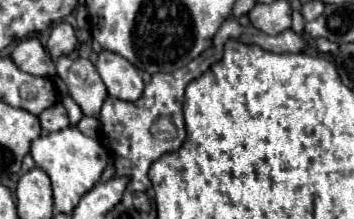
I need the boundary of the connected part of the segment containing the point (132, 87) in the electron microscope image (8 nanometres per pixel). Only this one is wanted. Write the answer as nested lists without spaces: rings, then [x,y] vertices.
[[[103,49],[97,59],[97,73],[101,75],[107,93],[123,101],[137,101],[143,93],[143,79],[139,71],[119,53]]]

